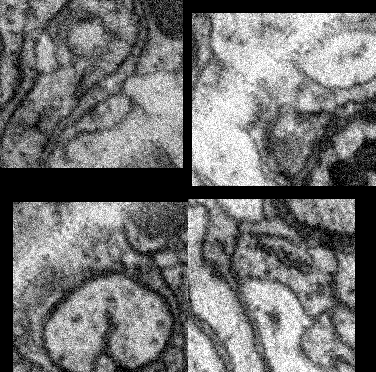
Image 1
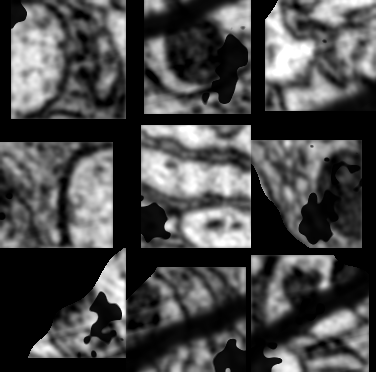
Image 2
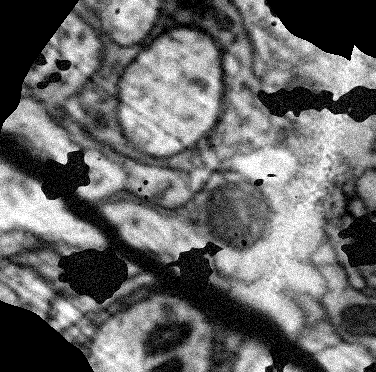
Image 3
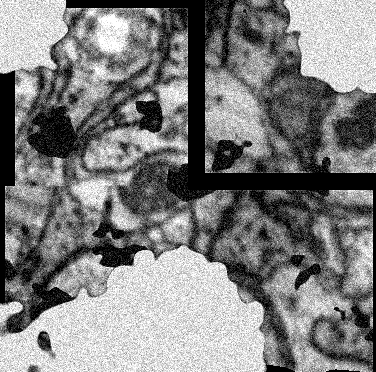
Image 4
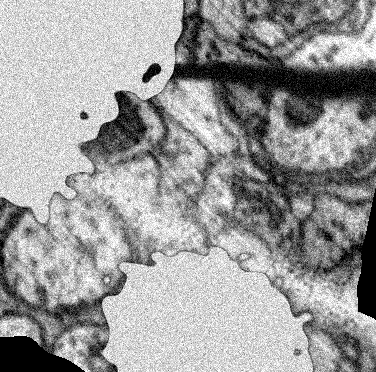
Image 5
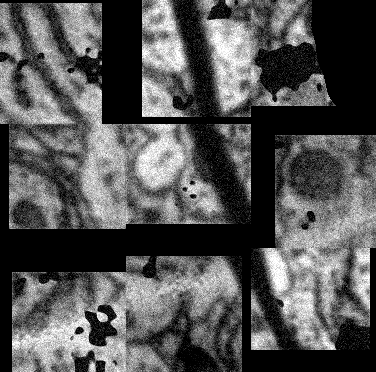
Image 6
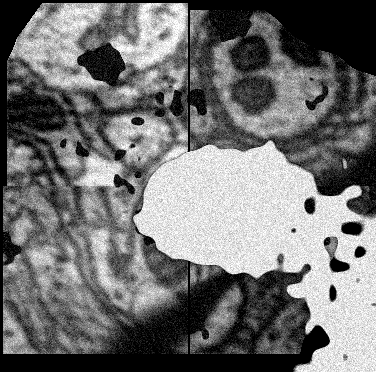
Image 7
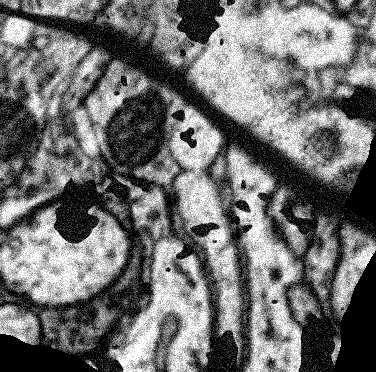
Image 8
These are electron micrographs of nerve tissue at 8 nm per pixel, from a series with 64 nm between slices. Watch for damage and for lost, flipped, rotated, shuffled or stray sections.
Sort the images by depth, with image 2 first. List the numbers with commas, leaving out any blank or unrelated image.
2, 8, 6, 3, 7, 1, 5, 4

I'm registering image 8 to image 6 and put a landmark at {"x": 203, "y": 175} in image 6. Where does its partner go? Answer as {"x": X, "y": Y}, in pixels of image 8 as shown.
{"x": 160, "y": 119}

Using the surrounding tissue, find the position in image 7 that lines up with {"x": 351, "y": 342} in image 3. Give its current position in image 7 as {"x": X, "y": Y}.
{"x": 51, "y": 89}

